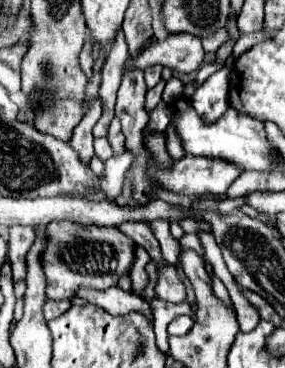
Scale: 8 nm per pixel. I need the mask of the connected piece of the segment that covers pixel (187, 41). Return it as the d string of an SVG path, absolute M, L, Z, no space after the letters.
M170 34L164 42L150 44L136 60L128 60L126 68L134 64L136 68L148 68L152 64L168 66L174 72L190 74L200 68L204 60L204 48L200 38L194 34Z

